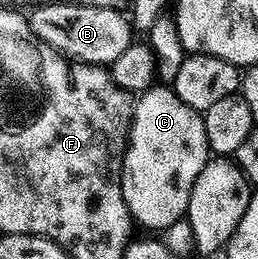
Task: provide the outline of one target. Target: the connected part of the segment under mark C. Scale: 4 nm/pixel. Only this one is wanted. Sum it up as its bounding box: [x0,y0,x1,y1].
[120,86,209,229]

